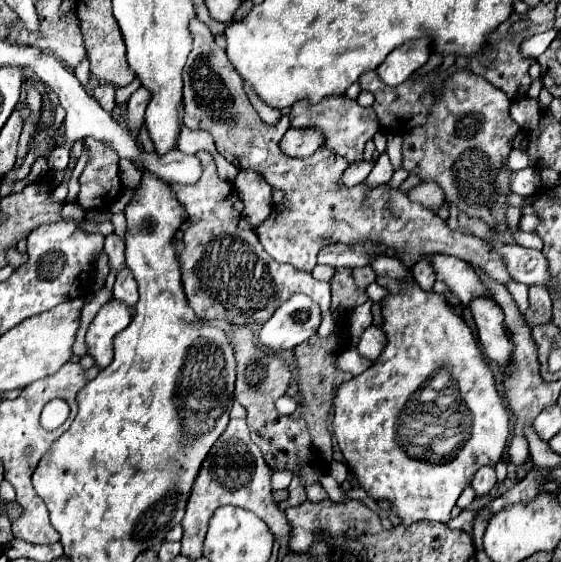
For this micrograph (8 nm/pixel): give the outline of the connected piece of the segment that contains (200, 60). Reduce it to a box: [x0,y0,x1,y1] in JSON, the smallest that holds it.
[183,19,513,285]

